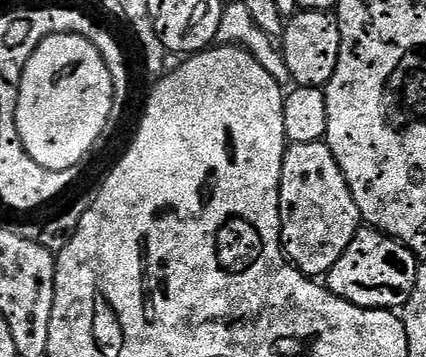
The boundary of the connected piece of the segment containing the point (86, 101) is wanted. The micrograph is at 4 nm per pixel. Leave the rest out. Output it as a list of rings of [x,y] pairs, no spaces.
[[[55,33],[54,35],[50,35],[37,47],[34,51],[34,55],[30,55],[16,94],[16,126],[18,127],[18,135],[30,155],[30,159],[34,159],[34,163],[38,163],[50,171],[76,169],[77,166],[79,166],[79,161],[95,147],[96,140],[103,135],[104,128],[107,127],[108,120],[112,117],[112,104],[114,104],[115,101],[118,101],[118,94],[114,91],[114,79],[110,79],[110,71],[102,59],[98,47],[94,47],[94,43],[90,43],[86,38],[80,37],[76,33]]]

